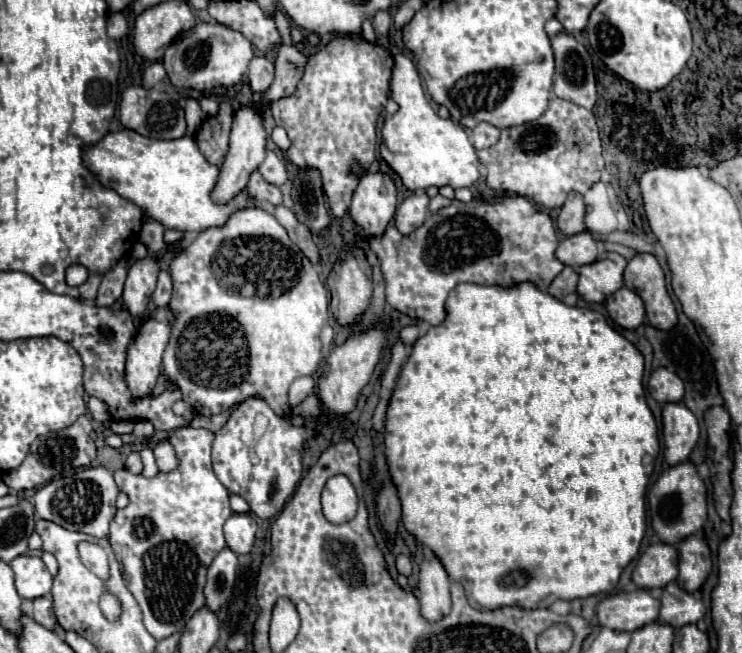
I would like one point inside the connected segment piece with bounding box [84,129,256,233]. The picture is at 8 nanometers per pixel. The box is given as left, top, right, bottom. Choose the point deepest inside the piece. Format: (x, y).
(171, 180)

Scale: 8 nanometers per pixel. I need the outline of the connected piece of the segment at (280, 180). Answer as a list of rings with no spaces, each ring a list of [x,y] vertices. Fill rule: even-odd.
[[[266,151],[266,159],[260,163],[258,171],[264,175],[264,179],[272,185],[284,185],[288,181],[286,164],[274,151]]]

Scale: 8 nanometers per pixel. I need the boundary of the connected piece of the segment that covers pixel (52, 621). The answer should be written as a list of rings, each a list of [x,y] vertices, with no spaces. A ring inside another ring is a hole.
[[[40,597],[40,599],[34,599],[34,613],[32,617],[46,629],[54,629],[56,627],[56,615],[52,611],[52,601],[50,597]]]

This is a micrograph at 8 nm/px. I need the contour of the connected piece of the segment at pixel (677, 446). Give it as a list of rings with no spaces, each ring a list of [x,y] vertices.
[[[668,403],[662,411],[662,425],[666,461],[670,465],[686,461],[700,437],[700,425],[694,413],[684,403]]]

